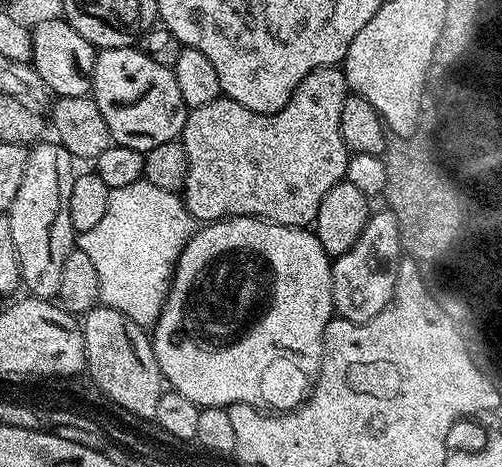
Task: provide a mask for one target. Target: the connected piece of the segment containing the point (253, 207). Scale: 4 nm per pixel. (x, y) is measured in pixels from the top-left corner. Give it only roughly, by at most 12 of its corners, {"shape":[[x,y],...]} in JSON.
{"shape":[[339,67],[189,111],[197,222],[303,228],[348,175]]}

